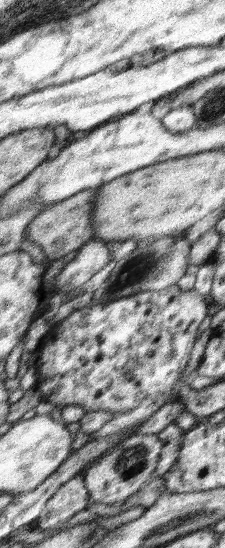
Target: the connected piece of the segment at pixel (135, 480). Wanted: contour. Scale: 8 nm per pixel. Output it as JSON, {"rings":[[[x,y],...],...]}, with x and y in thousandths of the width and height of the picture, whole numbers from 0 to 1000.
{"rings":[[[604,792],[524,816],[489,819],[436,845],[396,854],[382,865],[382,883],[404,911],[427,918],[453,916],[471,923],[520,925],[569,909],[587,909],[631,891],[631,883],[676,872],[676,861],[702,850],[720,814],[729,810],[693,792]]]}

